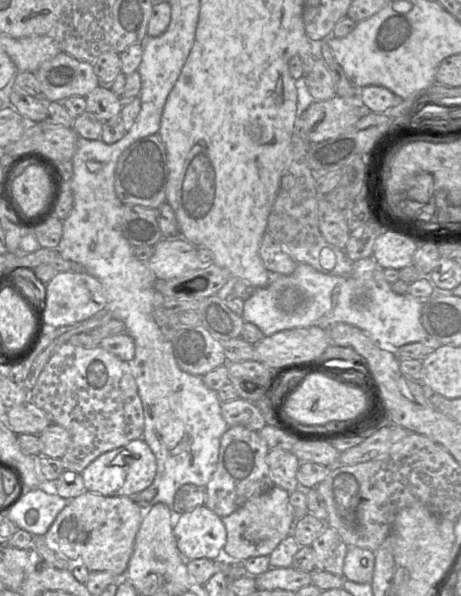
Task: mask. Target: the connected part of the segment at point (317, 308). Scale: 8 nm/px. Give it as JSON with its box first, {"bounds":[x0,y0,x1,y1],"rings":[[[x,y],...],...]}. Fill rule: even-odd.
{"bounds":[242,256,442,350],"rings":[[[371,256],[354,261],[349,276],[330,275],[303,263],[298,264],[290,275],[272,276],[271,282],[266,287],[256,288],[253,295],[245,301],[242,317],[245,322],[256,325],[264,336],[299,327],[327,329],[335,324],[345,323],[361,329],[385,348],[398,349],[409,343],[420,342],[436,350],[442,344],[428,335],[421,324],[422,308],[426,300],[428,299],[393,292],[391,284],[384,277],[384,269]]]}

